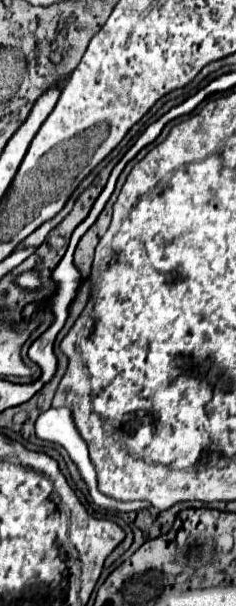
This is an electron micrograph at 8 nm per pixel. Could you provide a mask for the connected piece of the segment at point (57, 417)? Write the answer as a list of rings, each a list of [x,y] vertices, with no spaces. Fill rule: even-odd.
[[[49,408],[47,412],[43,412],[43,414],[37,418],[35,432],[37,432],[37,436],[39,436],[41,440],[61,444],[61,446],[67,450],[69,458],[71,458],[71,460],[75,462],[75,466],[79,468],[79,474],[81,474],[81,478],[85,480],[85,484],[87,484],[87,488],[89,488],[89,494],[91,494],[91,498],[93,498],[93,502],[95,502],[97,506],[101,506],[101,508],[111,508],[111,510],[119,510],[119,512],[131,512],[131,510],[141,510],[141,508],[149,508],[149,506],[151,506],[149,502],[141,502],[141,500],[137,500],[137,502],[119,502],[119,500],[113,500],[113,498],[109,498],[109,496],[105,496],[105,494],[99,492],[99,488],[97,488],[97,478],[95,478],[95,468],[93,468],[93,464],[91,464],[91,460],[89,460],[89,454],[87,454],[87,444],[85,444],[83,438],[77,434],[77,430],[75,430],[75,426],[73,426],[73,418],[71,418],[71,410],[69,410],[69,408]]]

